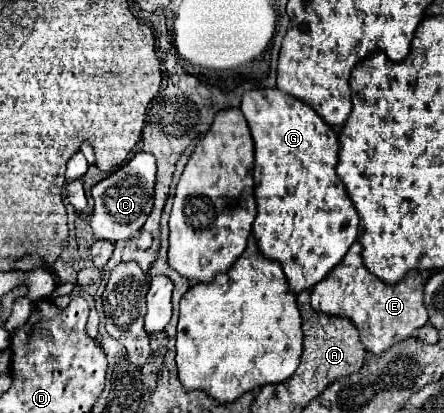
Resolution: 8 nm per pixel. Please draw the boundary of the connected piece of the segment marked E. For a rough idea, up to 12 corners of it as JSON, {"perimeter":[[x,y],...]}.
{"perimeter":[[356,242],[312,288],[380,356],[428,322],[424,280],[384,284]]}

